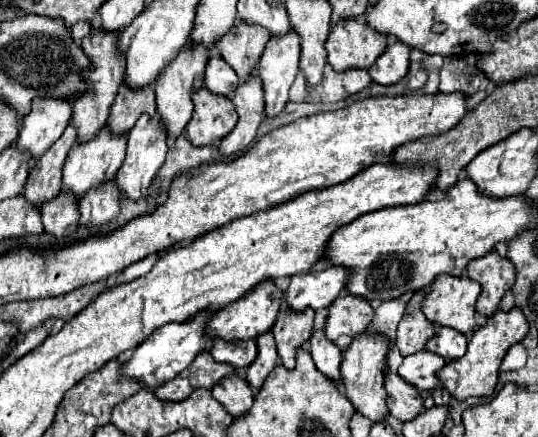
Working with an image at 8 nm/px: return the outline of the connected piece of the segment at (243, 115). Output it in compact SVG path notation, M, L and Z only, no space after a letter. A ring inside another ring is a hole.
M257 73L251 75L251 79L247 79L243 85L237 87L233 103L237 107L239 113L239 121L235 125L235 129L225 135L217 147L217 151L225 157L235 155L237 151L243 151L257 133L257 127L263 121L263 89L261 89L261 79L257 77Z

